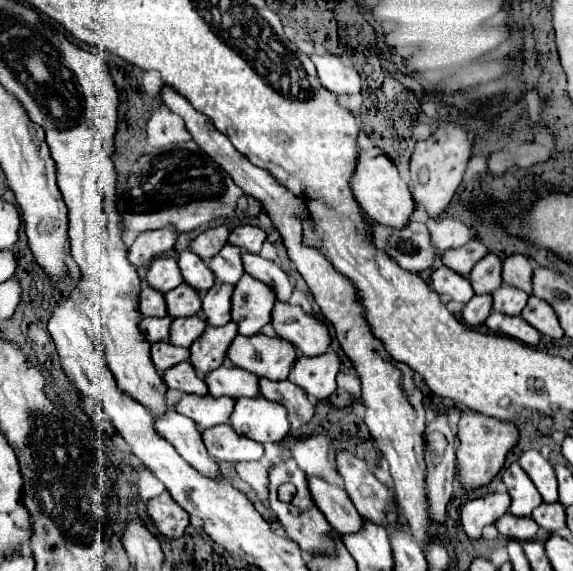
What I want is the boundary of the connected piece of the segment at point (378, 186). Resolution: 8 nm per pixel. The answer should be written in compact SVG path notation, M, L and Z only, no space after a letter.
M379 147L357 151L357 165L351 175L351 191L357 203L367 213L367 217L375 219L377 223L383 223L389 227L403 227L403 223L407 223L407 219L413 215L415 205L411 199L411 191L407 183L401 179L393 161Z

